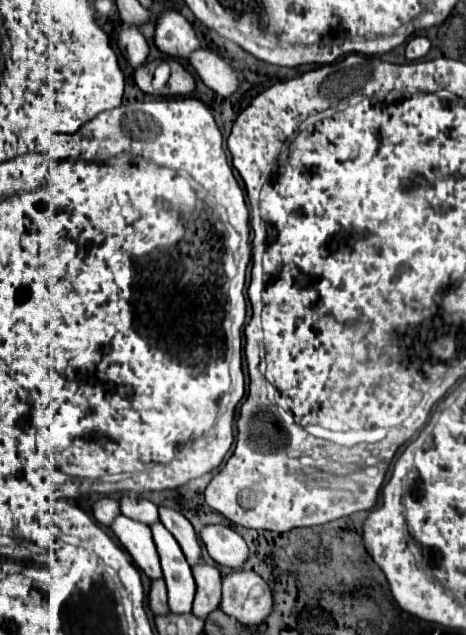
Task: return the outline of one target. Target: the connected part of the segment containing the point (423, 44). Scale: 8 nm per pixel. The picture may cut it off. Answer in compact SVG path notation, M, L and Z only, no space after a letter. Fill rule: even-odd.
M413 36L407 46L405 46L405 56L407 60L417 60L423 58L429 52L429 38L427 36Z

